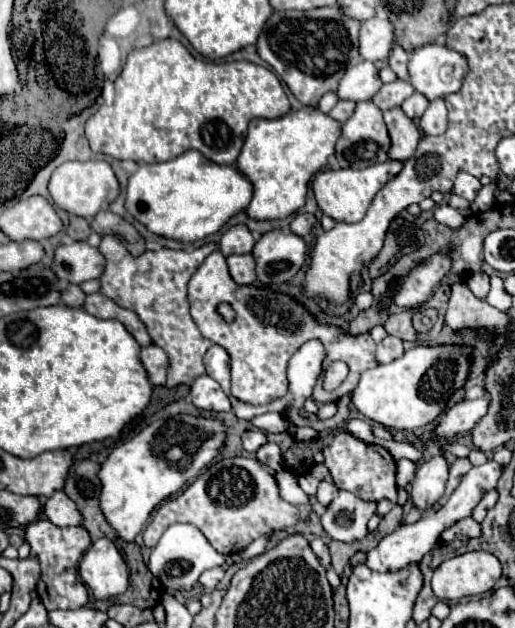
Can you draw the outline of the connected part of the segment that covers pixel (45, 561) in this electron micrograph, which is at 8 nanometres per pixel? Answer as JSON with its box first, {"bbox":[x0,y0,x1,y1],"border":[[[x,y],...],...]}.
{"bbox":[24,519,90,609],"border":[[[36,519],[26,527],[24,541],[30,545],[30,555],[40,561],[40,577],[36,591],[46,609],[78,609],[88,601],[88,591],[82,581],[78,581],[78,561],[80,555],[90,547],[90,537],[82,527],[56,527],[48,519]]]}

